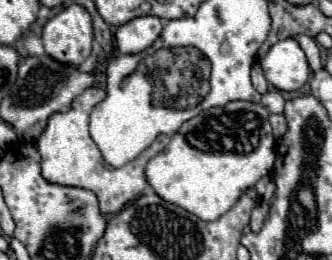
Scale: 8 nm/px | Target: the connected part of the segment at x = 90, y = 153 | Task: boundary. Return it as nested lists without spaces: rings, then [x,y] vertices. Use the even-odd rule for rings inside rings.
[[[89,87],[87,91],[83,91],[73,101],[69,111],[51,115],[47,129],[43,131],[43,135],[37,141],[37,147],[41,153],[41,173],[47,181],[57,183],[57,185],[75,185],[75,187],[93,191],[99,199],[101,211],[105,215],[109,215],[109,213],[121,211],[129,201],[133,201],[141,195],[141,191],[147,185],[145,165],[149,159],[153,159],[159,151],[163,151],[167,147],[169,135],[159,135],[137,159],[129,161],[127,165],[123,165],[119,169],[107,165],[101,157],[99,147],[95,145],[95,141],[89,135],[89,115],[91,115],[93,107],[97,103],[101,103],[105,97],[107,97],[107,93],[99,87]]]

